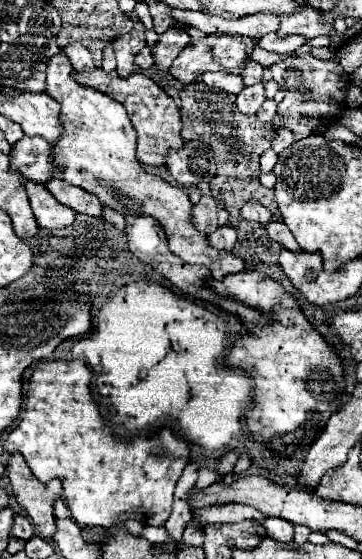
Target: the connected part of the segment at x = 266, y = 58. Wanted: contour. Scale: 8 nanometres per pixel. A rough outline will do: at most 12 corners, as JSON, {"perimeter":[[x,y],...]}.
{"perimeter":[[255,46],[250,58],[264,68],[291,56],[276,54]]}

